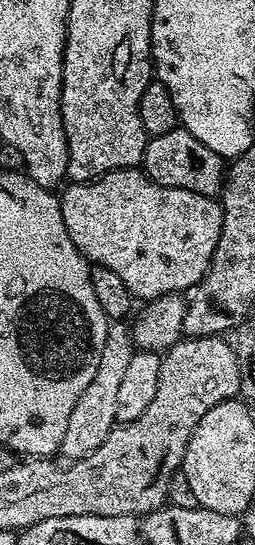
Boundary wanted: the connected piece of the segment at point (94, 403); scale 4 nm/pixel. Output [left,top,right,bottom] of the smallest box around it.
[59,322,137,461]

